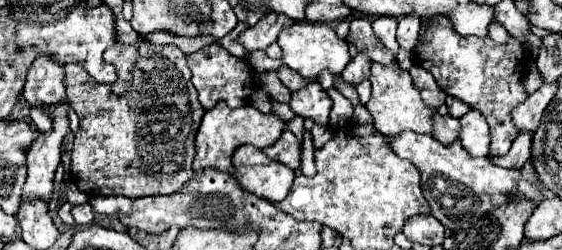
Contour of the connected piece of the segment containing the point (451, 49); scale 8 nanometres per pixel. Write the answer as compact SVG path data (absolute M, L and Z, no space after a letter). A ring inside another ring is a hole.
M436 17L424 33L424 47L416 53L416 63L434 75L438 87L446 95L452 95L484 113L492 133L492 155L506 155L510 151L512 141L518 137L518 127L512 123L512 109L528 97L524 89L526 51L518 39L510 37L506 43L498 45L484 37L464 37L454 31L450 19Z

